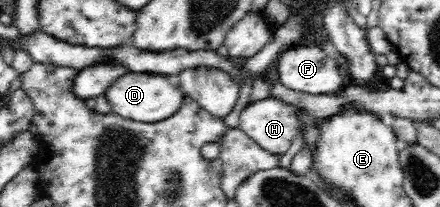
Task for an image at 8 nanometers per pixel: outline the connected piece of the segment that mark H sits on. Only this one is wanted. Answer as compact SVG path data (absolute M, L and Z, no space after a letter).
M274 97L249 103L239 115L239 127L272 155L284 154L301 130L294 107Z

